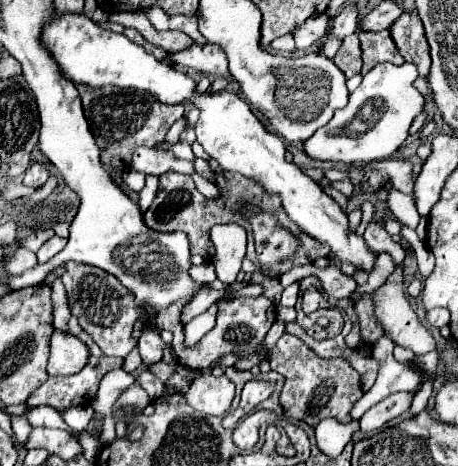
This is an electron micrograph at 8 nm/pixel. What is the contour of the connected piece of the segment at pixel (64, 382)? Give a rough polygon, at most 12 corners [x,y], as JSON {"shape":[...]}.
{"shape":[[71,316],[69,329],[89,347],[77,375],[51,377],[29,395],[29,405],[65,411],[89,401],[105,373],[123,365],[107,357]]}

